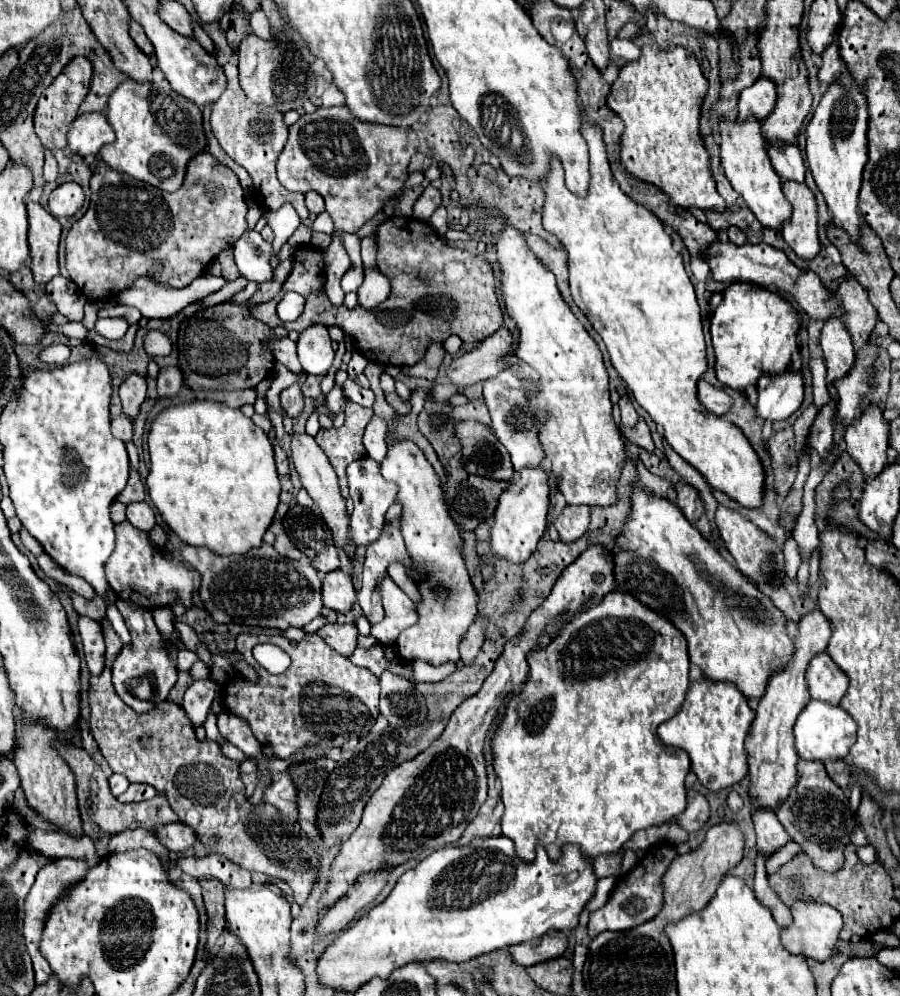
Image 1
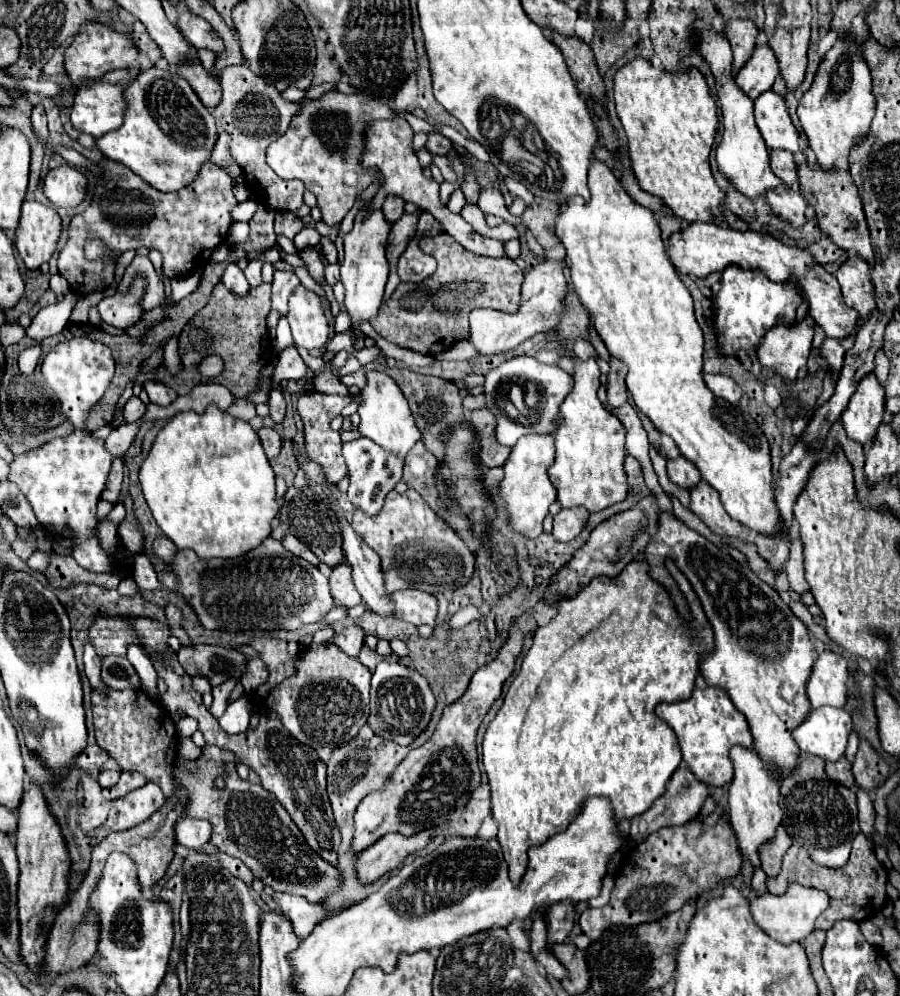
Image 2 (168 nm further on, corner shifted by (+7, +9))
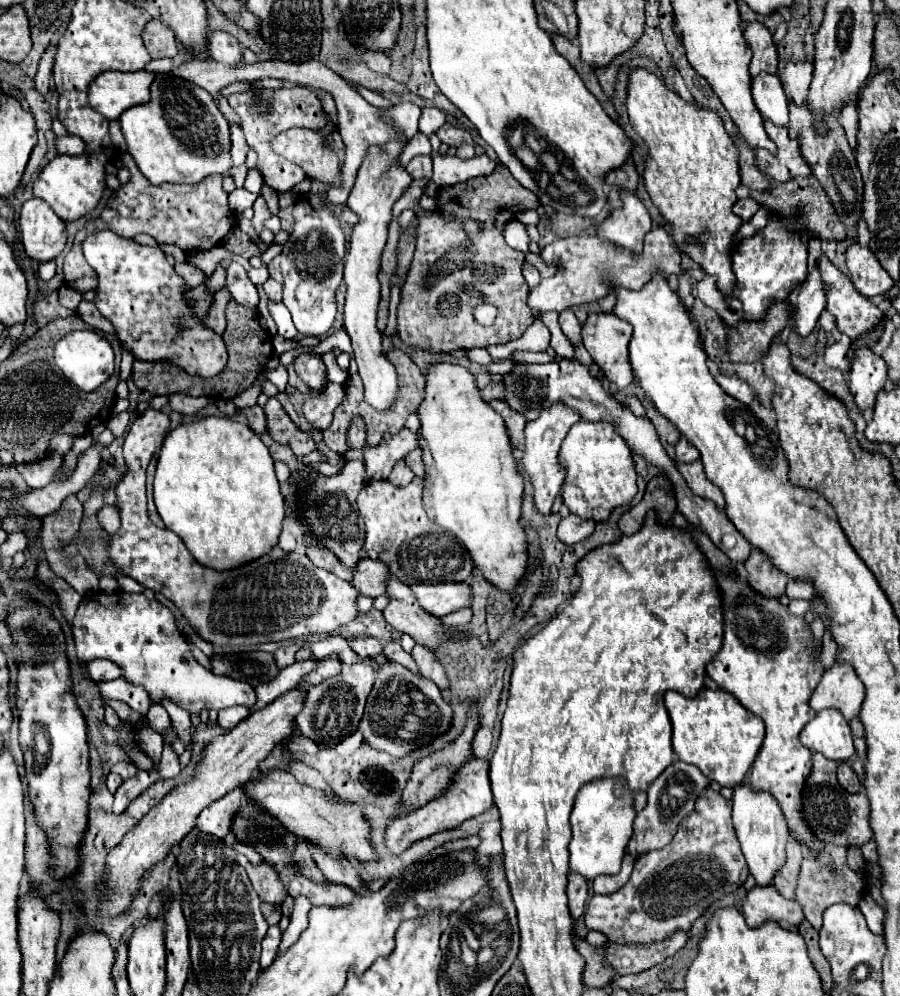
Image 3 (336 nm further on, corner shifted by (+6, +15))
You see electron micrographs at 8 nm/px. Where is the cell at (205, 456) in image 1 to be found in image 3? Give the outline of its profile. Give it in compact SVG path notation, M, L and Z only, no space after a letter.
M228 416L200 418L174 428L166 436L154 476L154 504L164 526L186 544L196 562L214 570L238 568L240 564L258 560L264 552L270 552L278 544L282 520L286 516L284 496L280 494L274 460L268 448L248 424Z

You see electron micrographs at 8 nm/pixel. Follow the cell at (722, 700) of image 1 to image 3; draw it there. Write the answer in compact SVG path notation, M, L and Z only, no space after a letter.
M704 688L694 698L686 698L680 692L668 692L666 708L672 718L672 746L676 756L682 762L698 766L708 780L714 780L720 786L734 788L742 784L762 748L764 722L720 688Z

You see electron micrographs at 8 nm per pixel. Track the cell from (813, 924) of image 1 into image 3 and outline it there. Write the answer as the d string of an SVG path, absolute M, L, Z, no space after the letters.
M756 886L748 892L746 904L742 904L742 914L750 928L758 928L764 922L786 920L790 924L800 924L804 912L798 900L786 900L774 886Z

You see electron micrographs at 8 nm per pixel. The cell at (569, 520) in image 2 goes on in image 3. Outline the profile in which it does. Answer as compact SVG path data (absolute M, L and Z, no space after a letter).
M570 514L566 518L562 518L560 526L558 526L558 538L564 544L576 544L586 540L592 532L594 532L594 522L592 520L582 520L576 514Z

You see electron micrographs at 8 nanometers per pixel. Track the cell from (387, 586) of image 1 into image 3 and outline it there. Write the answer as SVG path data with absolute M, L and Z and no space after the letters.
M412 584L420 606L434 616L446 616L472 604L470 584Z

